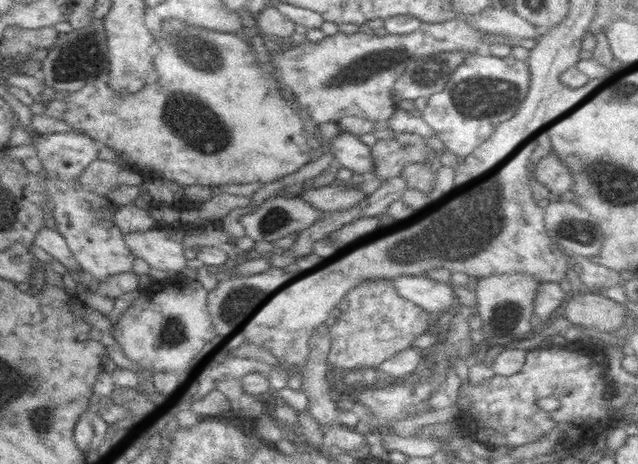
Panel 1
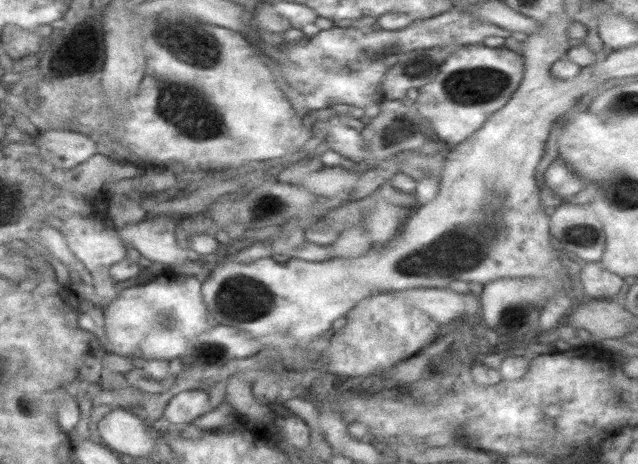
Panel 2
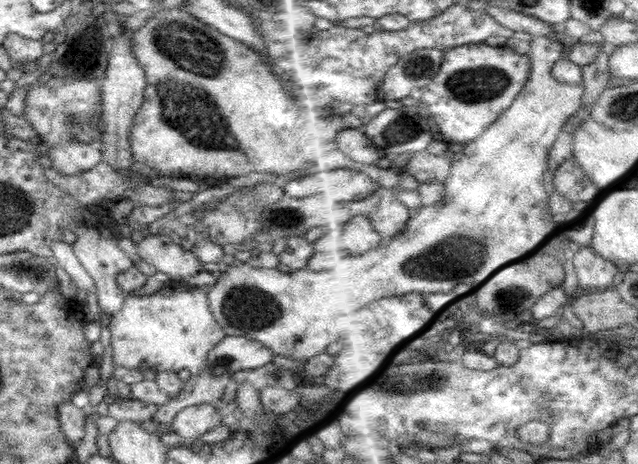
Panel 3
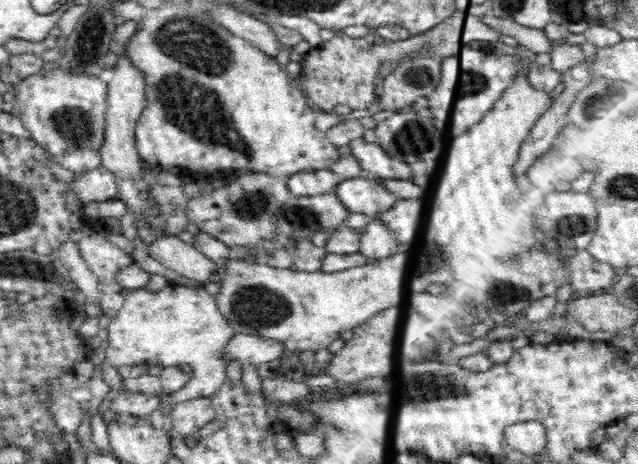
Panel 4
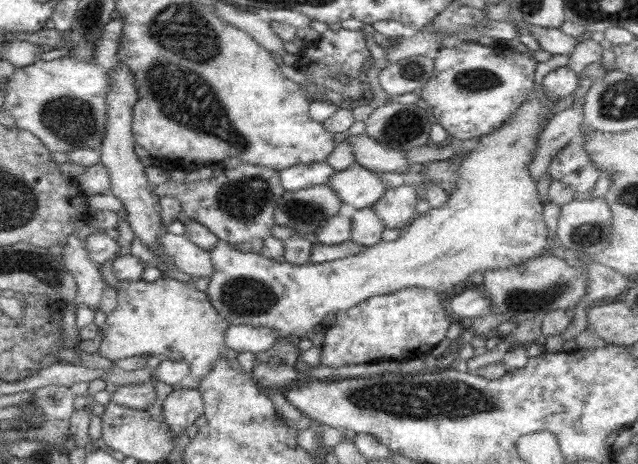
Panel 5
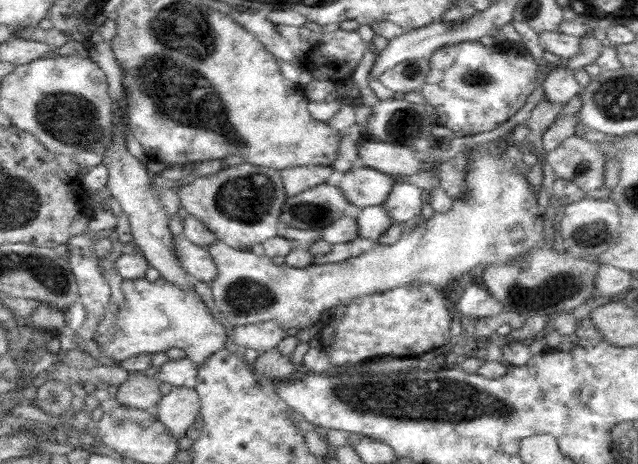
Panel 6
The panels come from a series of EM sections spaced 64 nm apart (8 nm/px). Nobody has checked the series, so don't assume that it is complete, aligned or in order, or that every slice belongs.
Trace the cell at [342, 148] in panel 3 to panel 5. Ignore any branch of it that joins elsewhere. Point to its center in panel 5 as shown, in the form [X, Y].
[368, 154]

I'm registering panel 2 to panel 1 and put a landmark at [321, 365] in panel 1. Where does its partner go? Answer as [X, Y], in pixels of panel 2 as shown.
[328, 374]

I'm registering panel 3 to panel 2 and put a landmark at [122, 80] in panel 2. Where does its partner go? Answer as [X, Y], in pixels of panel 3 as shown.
[125, 87]

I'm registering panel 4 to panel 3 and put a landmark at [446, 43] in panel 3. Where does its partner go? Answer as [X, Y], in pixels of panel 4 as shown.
[448, 51]

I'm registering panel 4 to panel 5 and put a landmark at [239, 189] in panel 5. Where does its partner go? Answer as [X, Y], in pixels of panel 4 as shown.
[246, 197]

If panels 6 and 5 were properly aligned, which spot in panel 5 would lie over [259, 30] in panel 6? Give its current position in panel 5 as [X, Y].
[259, 30]

